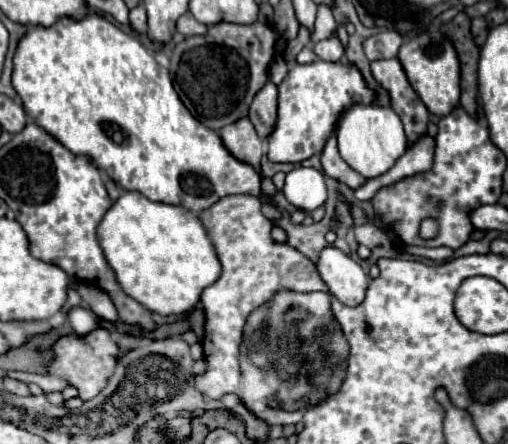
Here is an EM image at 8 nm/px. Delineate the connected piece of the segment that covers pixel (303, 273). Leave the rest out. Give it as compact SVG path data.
M236 194L236 196L224 196L214 206L204 210L204 228L218 252L218 258L222 262L222 274L220 278L208 286L202 292L202 306L206 312L206 332L202 340L204 348L204 360L208 364L206 374L196 376L196 388L206 394L208 398L220 400L224 394L236 393L240 384L240 342L246 318L252 310L268 302L280 288L282 290L294 290L294 292L314 292L314 290L326 290L322 278L316 278L316 266L312 260L308 260L304 254L300 254L296 248L288 244L278 244L272 240L270 230L272 222L262 214L260 210L262 202L256 196L248 194Z

